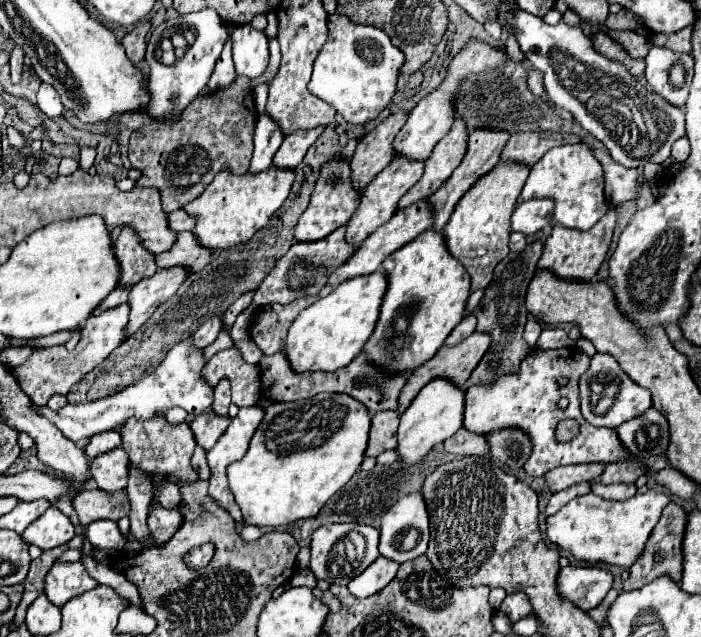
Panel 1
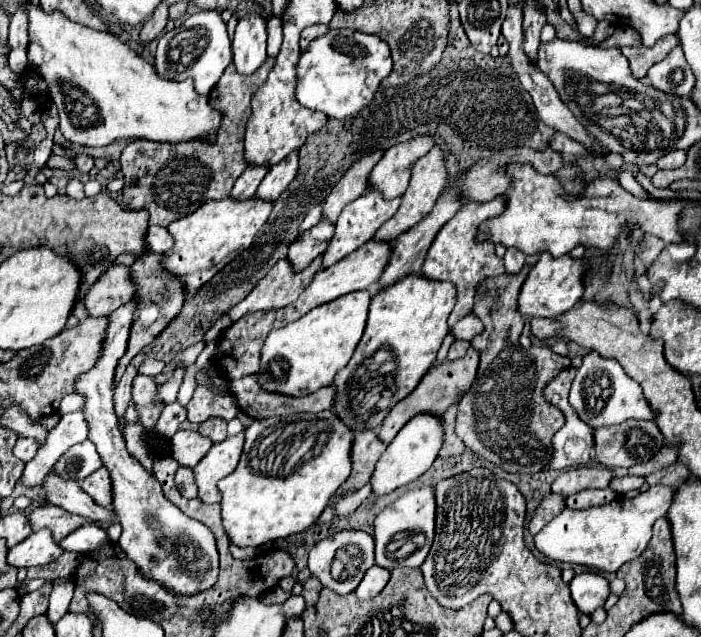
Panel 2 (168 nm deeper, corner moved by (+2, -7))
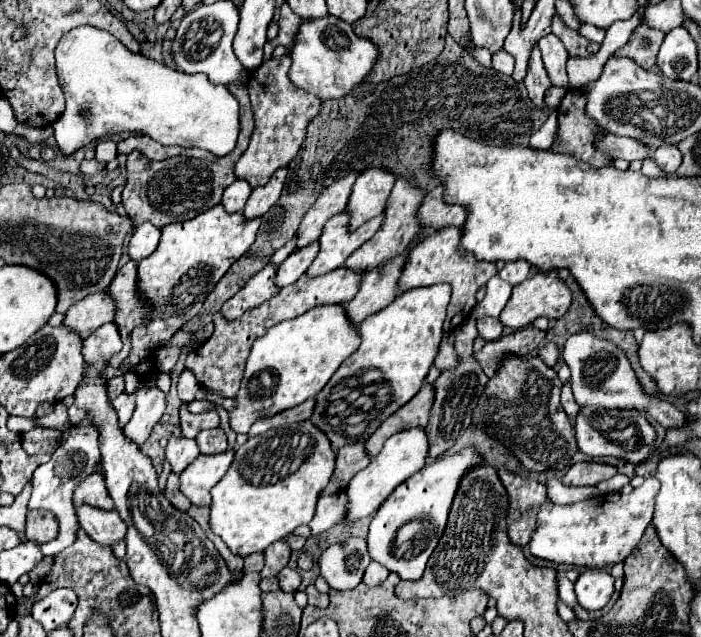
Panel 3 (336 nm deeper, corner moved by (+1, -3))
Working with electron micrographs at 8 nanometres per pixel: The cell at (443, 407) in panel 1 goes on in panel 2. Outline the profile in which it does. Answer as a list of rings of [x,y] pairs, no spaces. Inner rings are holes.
[[[418,415],[414,419],[410,419],[406,423],[406,427],[394,437],[394,441],[386,447],[386,451],[382,453],[382,457],[376,463],[376,469],[370,477],[370,485],[372,485],[372,493],[376,497],[388,495],[394,489],[418,479],[422,473],[428,471],[428,467],[434,463],[440,447],[442,447],[442,425],[440,419],[434,415]]]

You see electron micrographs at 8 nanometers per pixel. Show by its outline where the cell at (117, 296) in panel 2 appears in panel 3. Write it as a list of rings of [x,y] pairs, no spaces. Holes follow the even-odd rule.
[[[97,291],[81,299],[65,313],[65,325],[81,333],[81,337],[89,337],[97,327],[115,319],[117,307],[115,299],[109,291]]]

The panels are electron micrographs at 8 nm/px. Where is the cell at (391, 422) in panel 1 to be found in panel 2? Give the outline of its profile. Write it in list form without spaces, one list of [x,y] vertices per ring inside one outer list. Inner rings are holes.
[[[362,431],[354,435],[354,445],[350,449],[350,459],[352,459],[352,473],[344,481],[344,485],[334,493],[334,497],[348,493],[348,491],[358,491],[362,489],[374,471],[374,465],[378,457],[384,453],[386,445],[374,435],[374,431]]]

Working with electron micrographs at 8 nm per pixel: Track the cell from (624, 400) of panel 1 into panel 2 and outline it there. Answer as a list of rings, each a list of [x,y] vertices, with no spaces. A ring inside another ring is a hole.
[[[590,351],[582,357],[582,365],[578,367],[576,379],[570,389],[570,405],[590,427],[618,425],[626,419],[656,419],[656,413],[642,395],[642,387],[626,375],[618,361],[606,359],[596,351]]]

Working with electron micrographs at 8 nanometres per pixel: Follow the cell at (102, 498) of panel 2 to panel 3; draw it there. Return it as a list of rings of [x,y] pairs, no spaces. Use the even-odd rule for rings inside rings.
[[[93,473],[93,475],[85,477],[73,491],[73,503],[75,505],[89,503],[89,505],[95,505],[101,509],[113,509],[113,501],[107,493],[103,473]]]

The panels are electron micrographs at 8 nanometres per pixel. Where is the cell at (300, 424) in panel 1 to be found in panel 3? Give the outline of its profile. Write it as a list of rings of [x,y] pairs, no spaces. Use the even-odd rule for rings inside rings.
[[[309,419],[299,421],[295,425],[283,425],[269,429],[263,435],[249,437],[237,451],[233,465],[225,473],[225,477],[211,489],[211,529],[217,533],[227,547],[241,557],[247,557],[257,551],[265,551],[267,545],[287,537],[295,527],[307,525],[315,515],[315,503],[319,493],[331,481],[335,473],[335,451],[327,435],[315,427]]]

